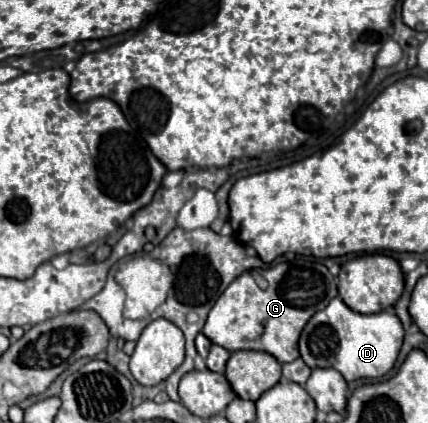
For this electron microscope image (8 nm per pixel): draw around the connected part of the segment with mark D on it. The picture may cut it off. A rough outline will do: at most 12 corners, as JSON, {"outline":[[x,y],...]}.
{"outline":[[339,297],[307,321],[299,353],[345,381],[393,369],[397,315],[361,315]]}

